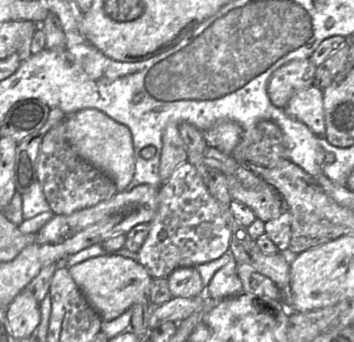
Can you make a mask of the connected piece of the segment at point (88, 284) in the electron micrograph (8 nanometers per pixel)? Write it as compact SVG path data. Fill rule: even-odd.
M115 255L89 259L70 267L69 273L103 321L114 320L130 310L134 304L146 302L153 281L147 270L137 261Z

